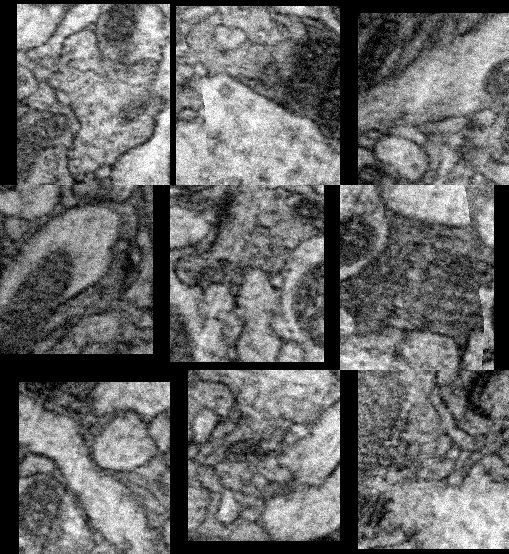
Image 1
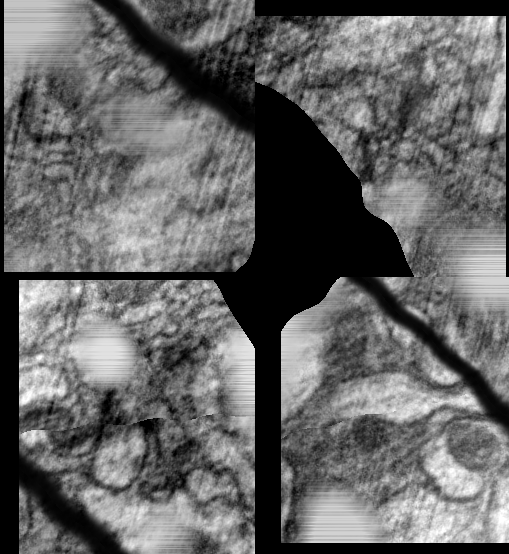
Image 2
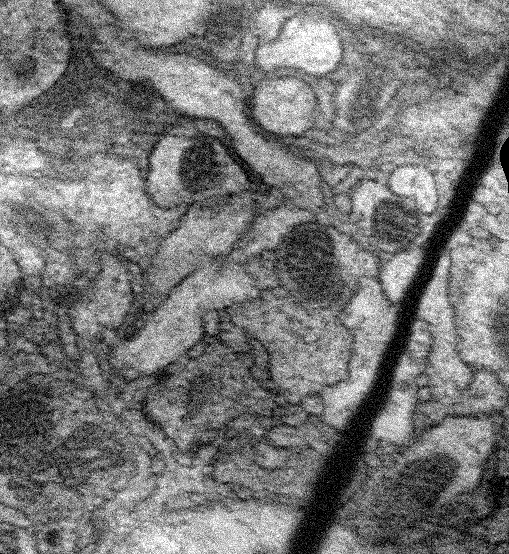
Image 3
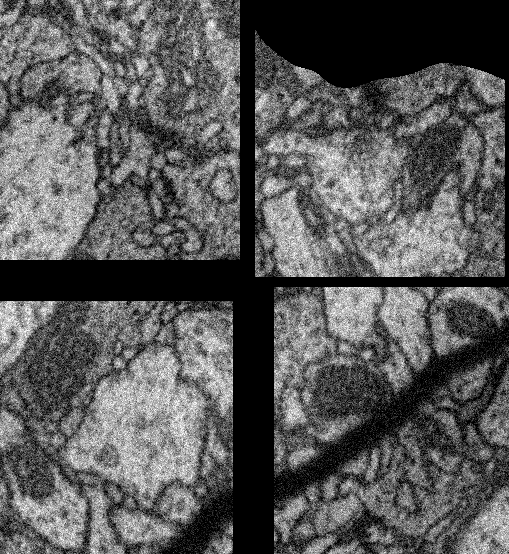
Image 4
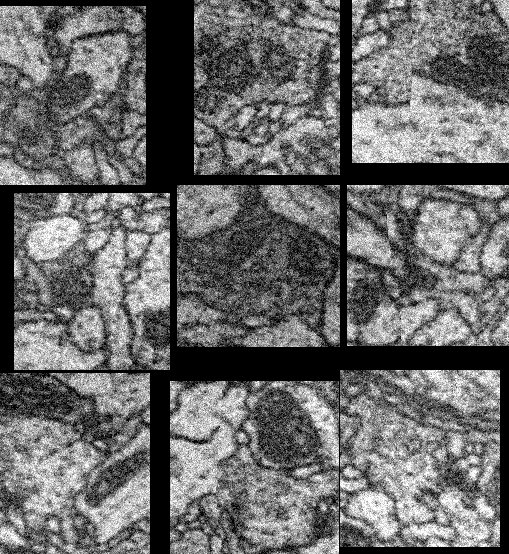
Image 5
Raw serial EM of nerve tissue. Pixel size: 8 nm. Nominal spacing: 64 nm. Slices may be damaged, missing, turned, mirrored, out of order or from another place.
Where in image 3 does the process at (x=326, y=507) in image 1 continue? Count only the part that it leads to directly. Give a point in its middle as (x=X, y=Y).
(x=155, y=332)

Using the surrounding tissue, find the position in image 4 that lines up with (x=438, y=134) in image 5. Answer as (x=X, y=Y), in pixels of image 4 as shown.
(x=13, y=234)

